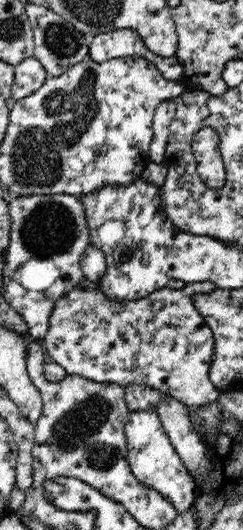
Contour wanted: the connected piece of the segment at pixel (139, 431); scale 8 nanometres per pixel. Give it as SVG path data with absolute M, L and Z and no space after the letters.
M157 410L129 412L125 419L124 434L127 442L127 460L134 477L140 483L167 497L179 514L189 509L193 505L195 496L195 478L176 453L163 429Z

